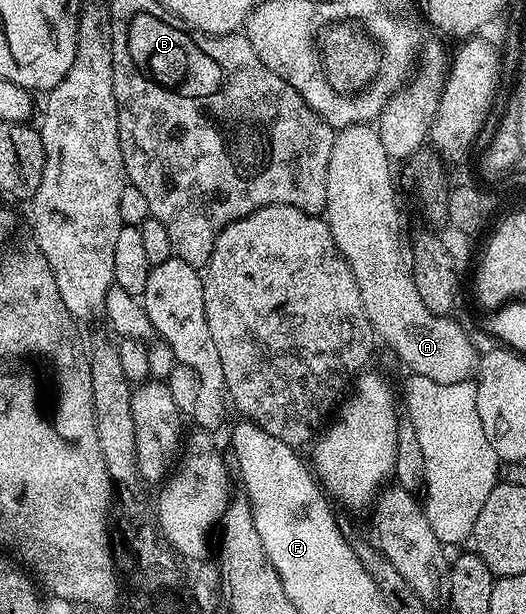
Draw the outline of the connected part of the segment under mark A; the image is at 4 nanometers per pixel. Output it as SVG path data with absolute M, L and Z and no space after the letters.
M361 124L358 126L345 126L337 133L334 140L334 148L330 148L330 164L328 165L328 175L326 176L326 204L324 205L324 214L330 232L334 236L334 244L338 248L338 252L348 261L350 272L354 274L354 280L358 286L358 292L362 298L362 308L366 308L366 316L370 320L373 330L376 331L379 341L384 342L405 362L411 373L421 374L430 380L438 380L439 382L466 382L469 381L470 374L468 370L472 370L476 366L478 360L477 349L473 345L473 339L470 334L463 330L456 322L451 322L452 318L443 314L435 314L427 310L422 299L418 296L418 291L414 286L412 279L411 265L406 261L406 246L400 243L400 206L396 203L396 186L392 183L392 170L390 167L390 159L386 148L382 148L382 140L380 139L379 129L372 124Z

